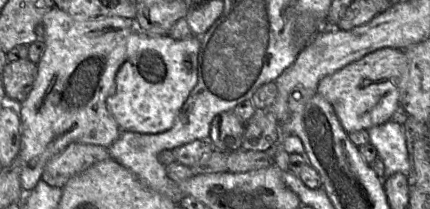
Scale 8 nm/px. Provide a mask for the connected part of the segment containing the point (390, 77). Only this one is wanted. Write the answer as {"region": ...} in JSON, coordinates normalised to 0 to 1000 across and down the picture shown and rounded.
{"region":[[[886,230],[751,368],[740,402],[737,445],[772,502],[807,636],[856,622],[909,569],[928,502],[947,335],[949,297],[940,239]]]}

